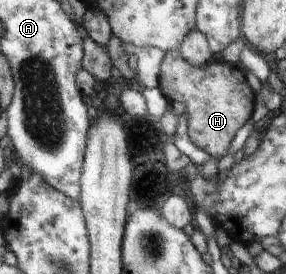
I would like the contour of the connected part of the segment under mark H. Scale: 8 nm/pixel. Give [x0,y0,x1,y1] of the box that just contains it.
[160,49,258,158]

